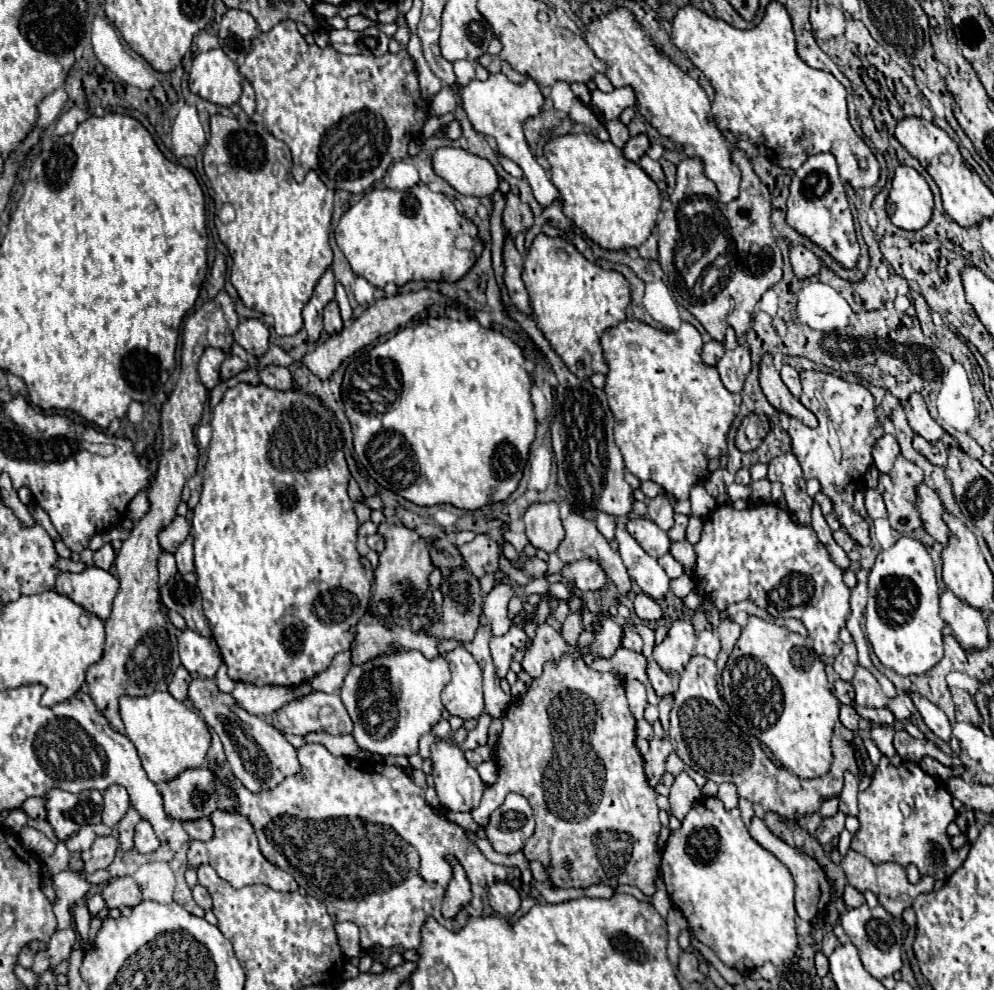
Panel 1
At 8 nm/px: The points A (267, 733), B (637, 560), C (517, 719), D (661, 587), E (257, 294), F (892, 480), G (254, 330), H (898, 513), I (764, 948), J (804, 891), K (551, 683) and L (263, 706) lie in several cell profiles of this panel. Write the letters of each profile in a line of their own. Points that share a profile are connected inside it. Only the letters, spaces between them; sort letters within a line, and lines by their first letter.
A
B D
C K
E
F H
G
I
J
L

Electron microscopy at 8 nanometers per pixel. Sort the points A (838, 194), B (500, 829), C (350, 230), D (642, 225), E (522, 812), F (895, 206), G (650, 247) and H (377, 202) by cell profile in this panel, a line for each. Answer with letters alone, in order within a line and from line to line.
A
B E
C H
D
F
G

